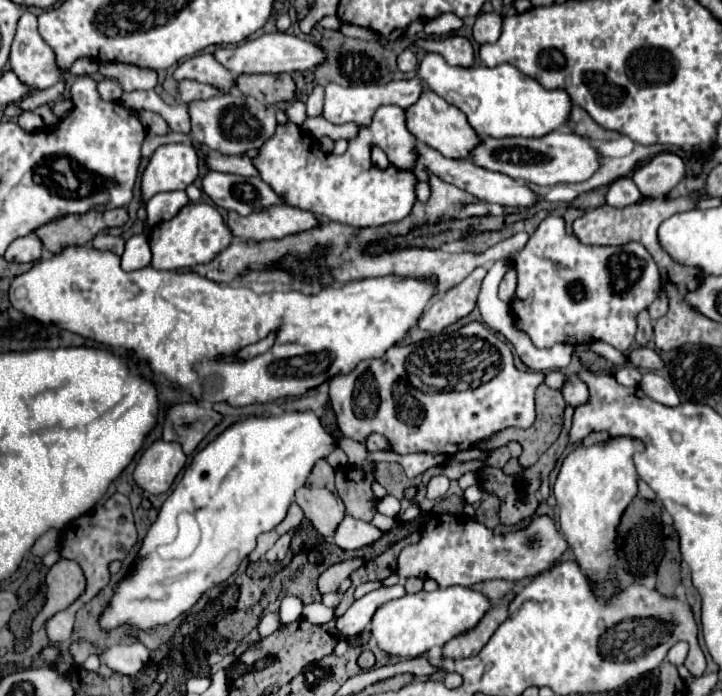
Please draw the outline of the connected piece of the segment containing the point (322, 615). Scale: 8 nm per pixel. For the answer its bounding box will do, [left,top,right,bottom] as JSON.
[302,602,336,625]

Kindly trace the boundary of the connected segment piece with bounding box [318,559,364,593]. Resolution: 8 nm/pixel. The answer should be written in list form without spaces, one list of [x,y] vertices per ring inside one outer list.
[[[350,559],[350,561],[342,561],[342,563],[336,563],[332,567],[328,567],[320,579],[318,579],[318,589],[320,593],[332,593],[338,589],[338,585],[348,579],[352,575],[352,571],[360,569],[364,565],[362,559]]]

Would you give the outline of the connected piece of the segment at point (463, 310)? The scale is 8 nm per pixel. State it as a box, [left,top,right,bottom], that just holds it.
[418,267,486,333]

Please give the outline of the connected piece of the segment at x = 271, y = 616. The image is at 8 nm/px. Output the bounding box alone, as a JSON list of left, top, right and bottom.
[258,611,282,639]

